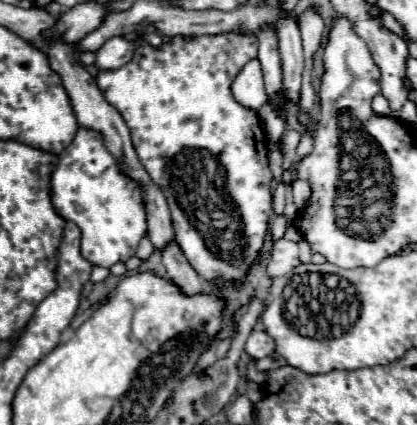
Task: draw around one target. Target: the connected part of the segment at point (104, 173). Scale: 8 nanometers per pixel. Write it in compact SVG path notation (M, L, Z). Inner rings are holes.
M79 128L73 142L61 152L59 164L51 174L51 196L57 212L65 220L73 220L81 228L81 254L93 266L111 268L117 262L127 262L131 256L135 256L141 238L147 236L147 212L145 212L143 186L121 170L115 156L107 152L105 140L97 130Z

